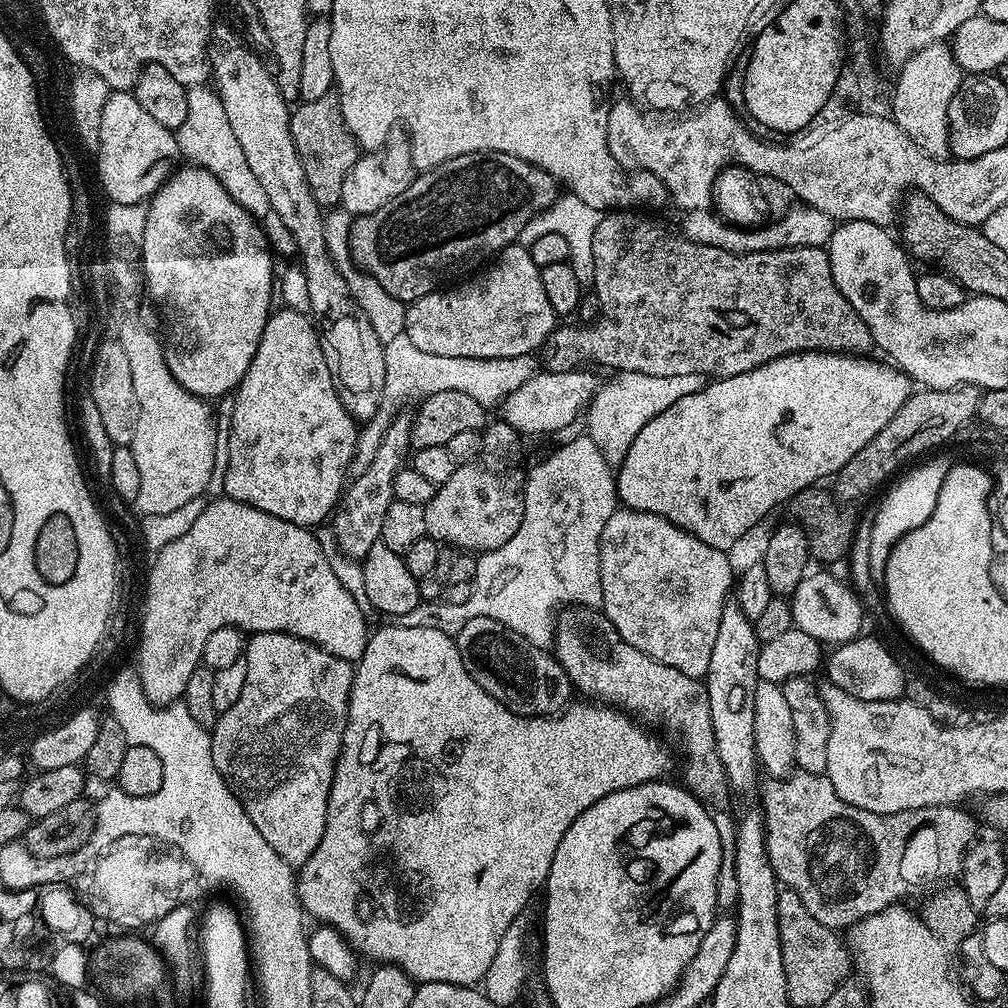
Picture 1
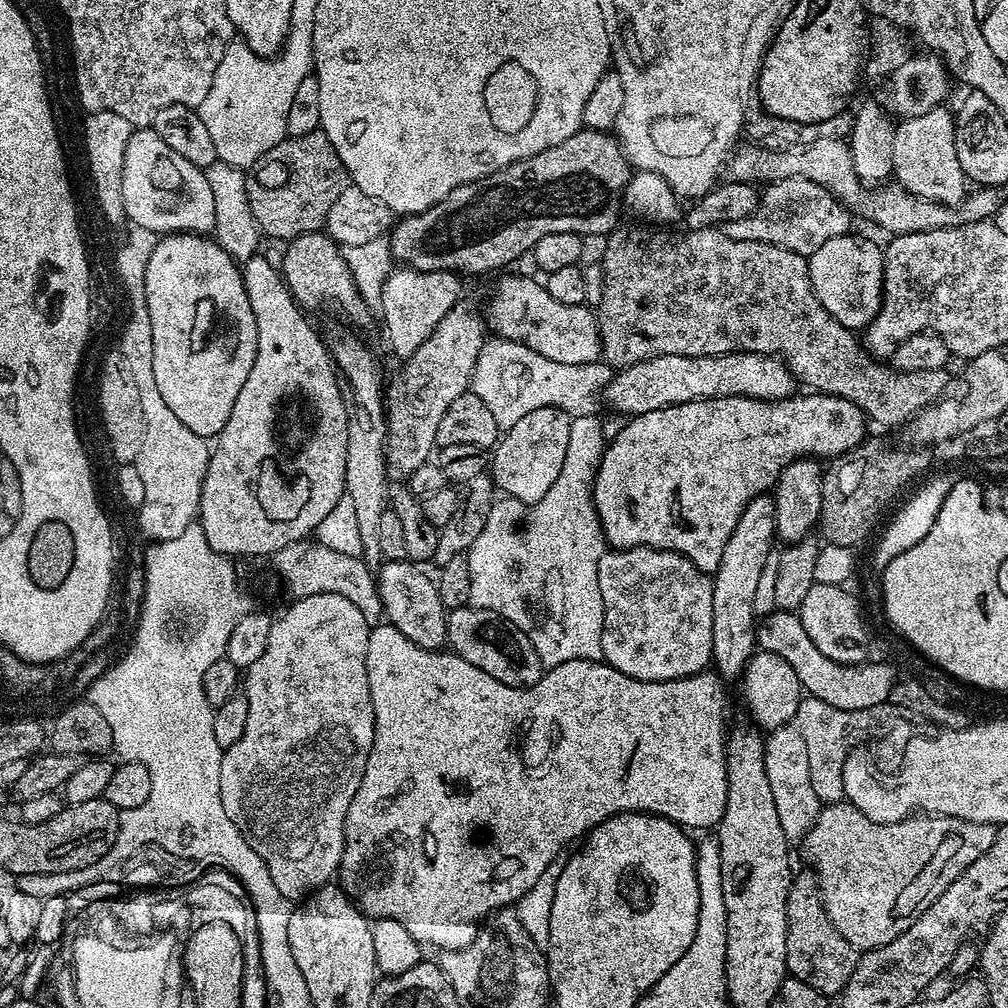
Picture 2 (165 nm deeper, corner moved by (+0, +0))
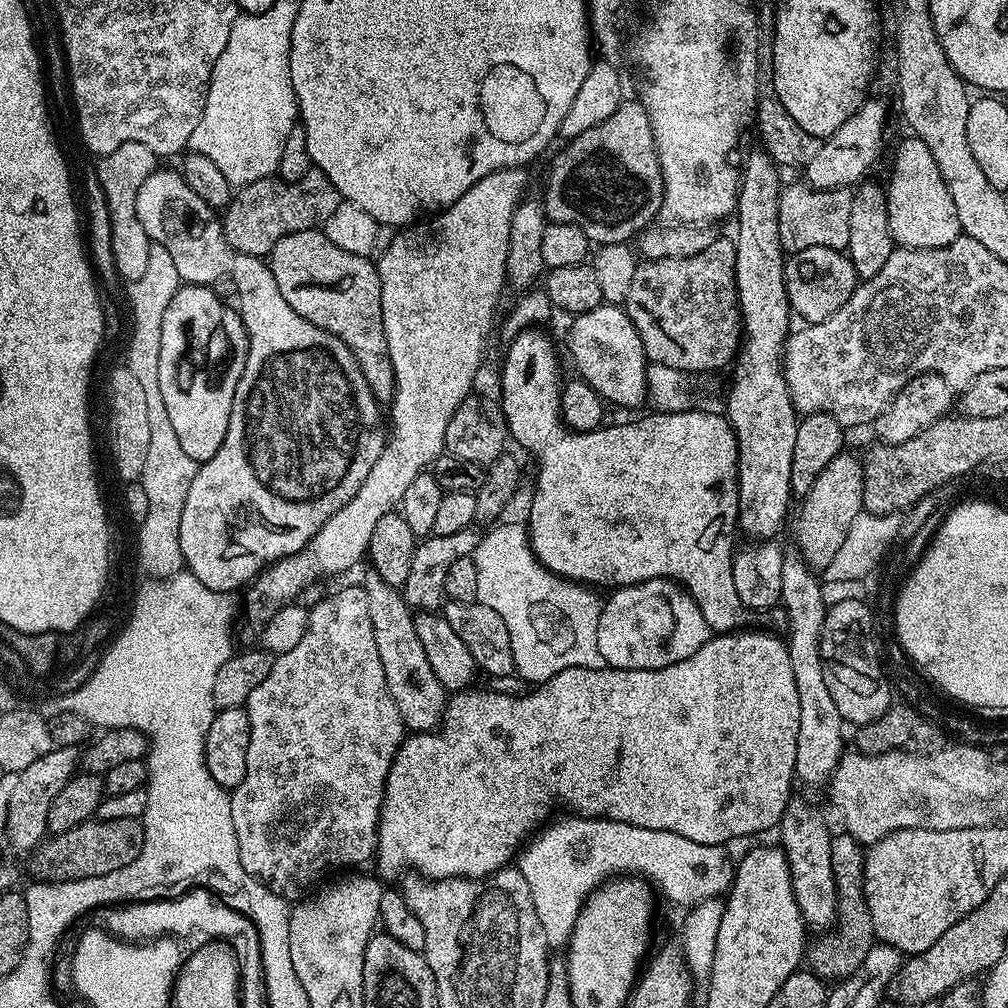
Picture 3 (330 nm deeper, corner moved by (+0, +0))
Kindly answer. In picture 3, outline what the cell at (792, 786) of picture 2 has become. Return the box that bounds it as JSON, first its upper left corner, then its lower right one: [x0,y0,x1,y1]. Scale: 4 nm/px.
[778,798,838,929]

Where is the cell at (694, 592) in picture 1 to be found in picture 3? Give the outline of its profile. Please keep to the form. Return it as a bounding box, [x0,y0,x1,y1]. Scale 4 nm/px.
[598,578,710,670]

